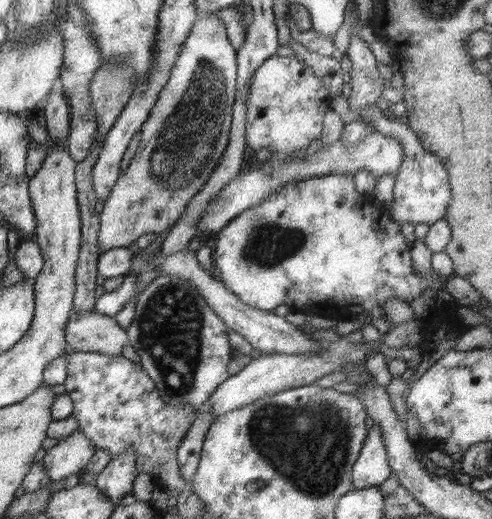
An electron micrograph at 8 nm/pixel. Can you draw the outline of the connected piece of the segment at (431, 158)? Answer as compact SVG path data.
M376 105L365 108L361 111L360 116L365 119L365 122L372 123L378 133L395 137L403 147L405 157L399 172L394 175L394 198L389 207L393 221L396 221L400 226L404 223L433 225L436 221L443 219L452 200L452 191L447 169L441 159L421 146L419 138L415 136L415 132L411 130L404 118L395 118Z

